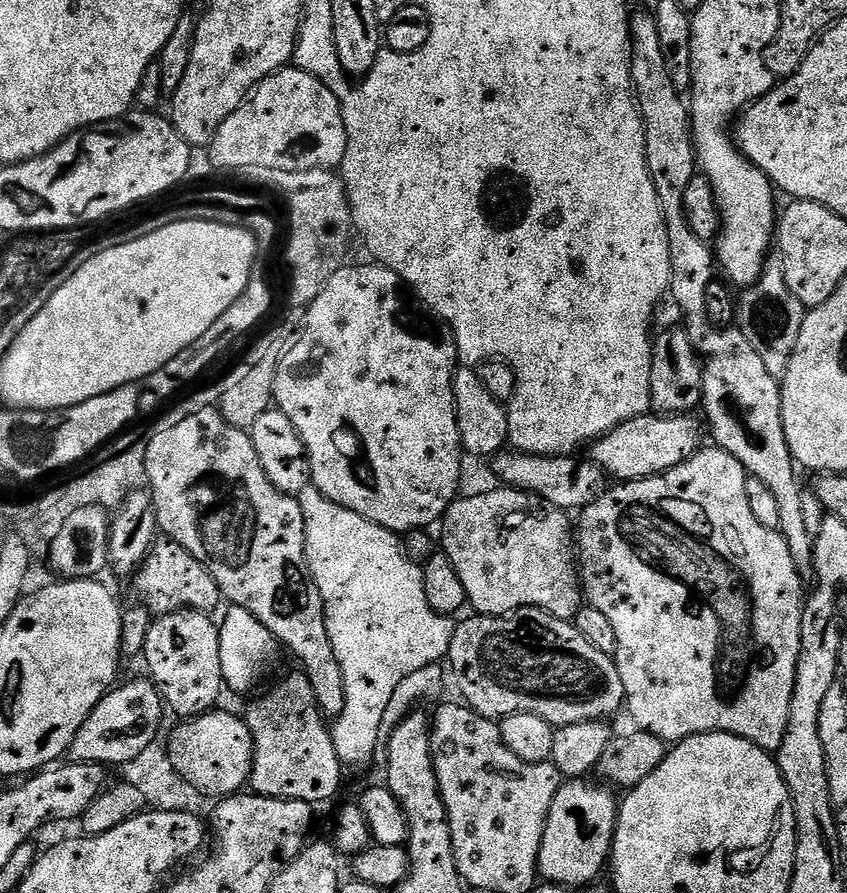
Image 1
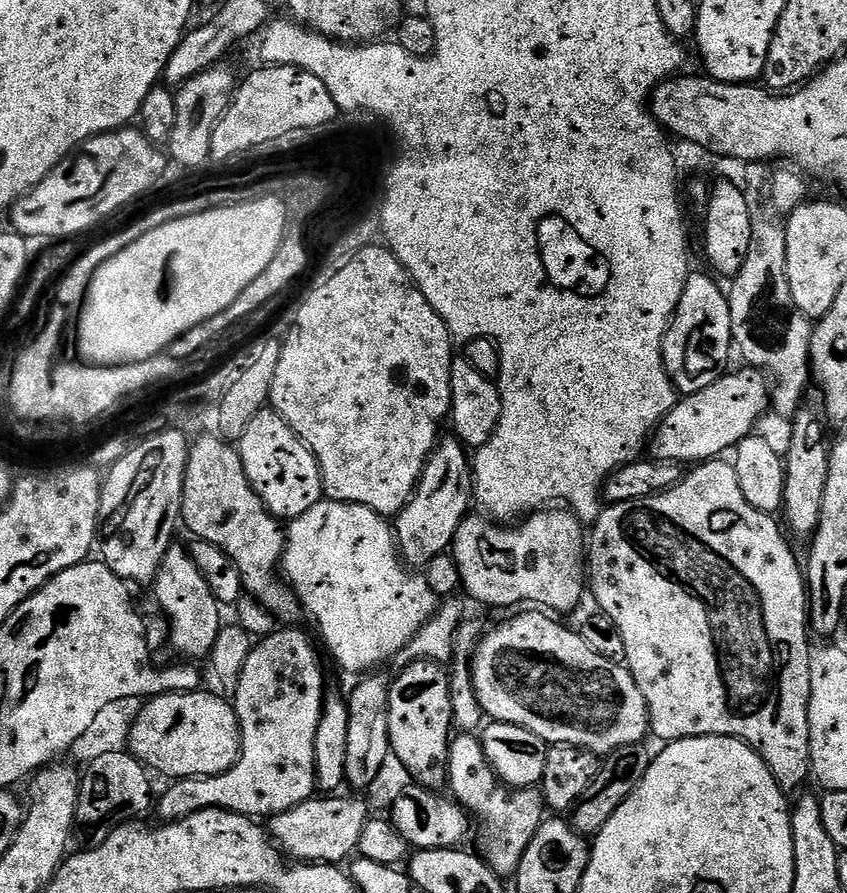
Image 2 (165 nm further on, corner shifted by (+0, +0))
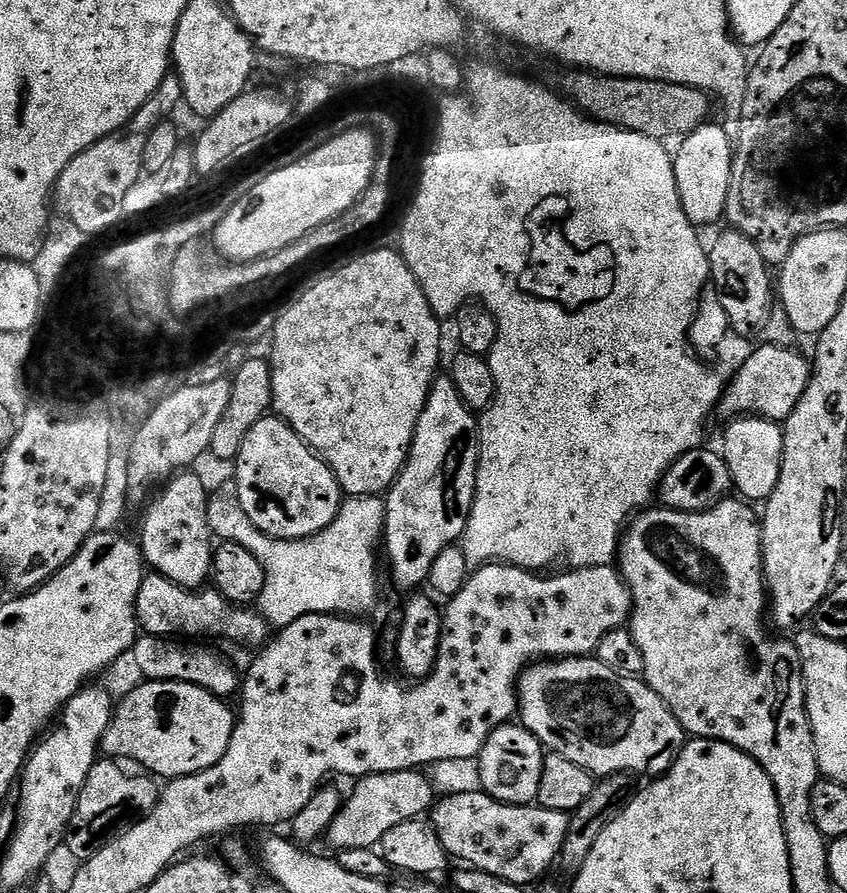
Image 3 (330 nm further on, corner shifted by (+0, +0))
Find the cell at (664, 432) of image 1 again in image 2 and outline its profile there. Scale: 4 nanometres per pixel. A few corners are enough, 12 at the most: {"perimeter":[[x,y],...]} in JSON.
{"perimeter":[[758,368],[677,399],[650,437],[657,460],[731,453],[770,408]]}

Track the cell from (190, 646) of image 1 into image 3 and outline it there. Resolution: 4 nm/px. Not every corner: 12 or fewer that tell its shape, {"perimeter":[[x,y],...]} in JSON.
{"perimeter":[[188,470],[151,497],[151,571],[200,590],[212,574],[210,488]]}

